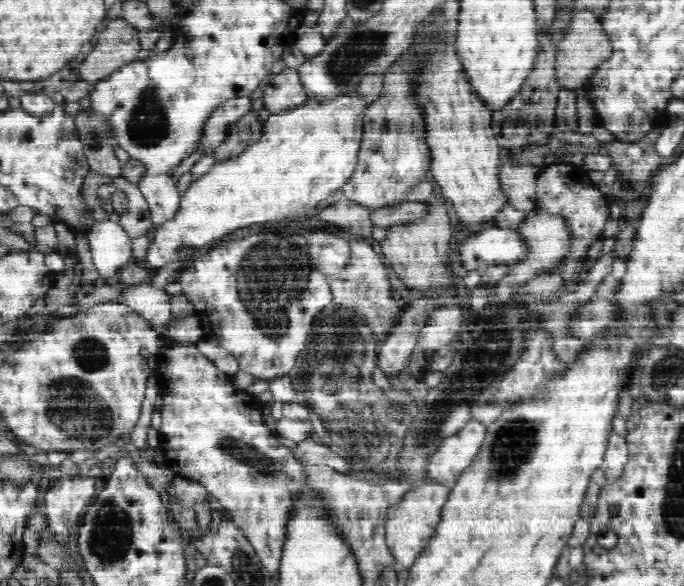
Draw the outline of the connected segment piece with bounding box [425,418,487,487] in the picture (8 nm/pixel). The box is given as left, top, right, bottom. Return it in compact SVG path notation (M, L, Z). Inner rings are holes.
M470 418L462 430L445 438L427 460L427 482L440 482L452 487L476 458L486 433L487 427L484 424Z

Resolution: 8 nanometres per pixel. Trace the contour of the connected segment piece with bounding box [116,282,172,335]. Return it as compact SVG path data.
M146 282L122 289L116 302L125 303L134 312L142 314L152 328L164 335L166 324L172 320L170 299L164 288L154 288Z

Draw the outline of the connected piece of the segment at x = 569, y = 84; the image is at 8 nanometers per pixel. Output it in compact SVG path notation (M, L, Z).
M581 10L575 16L573 26L569 32L560 37L562 40L557 46L558 50L555 58L556 80L558 80L560 86L564 86L568 90L574 90L574 88L582 86L588 80L588 76L600 67L604 60L608 60L612 56L610 40L608 40L608 35L604 33L602 24L600 24L596 15Z

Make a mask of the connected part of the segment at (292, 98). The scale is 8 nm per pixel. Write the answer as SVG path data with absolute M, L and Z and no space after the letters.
M286 68L263 85L262 100L264 108L271 114L292 110L308 101L299 77L299 71Z

